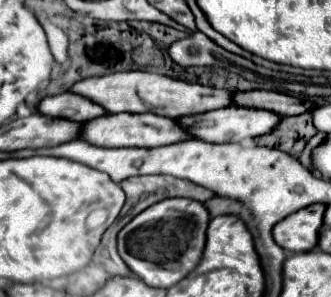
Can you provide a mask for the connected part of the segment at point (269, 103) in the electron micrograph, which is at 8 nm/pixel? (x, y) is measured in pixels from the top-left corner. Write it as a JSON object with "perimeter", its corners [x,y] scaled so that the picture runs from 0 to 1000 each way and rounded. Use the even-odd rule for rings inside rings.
{"perimeter":[[[737,306],[737,313],[707,313],[701,320],[707,354],[725,360],[761,360],[761,367],[804,367],[840,387],[906,387],[918,374],[937,374],[943,354],[918,347],[900,327],[858,320],[858,313],[828,313],[828,306]]]}

